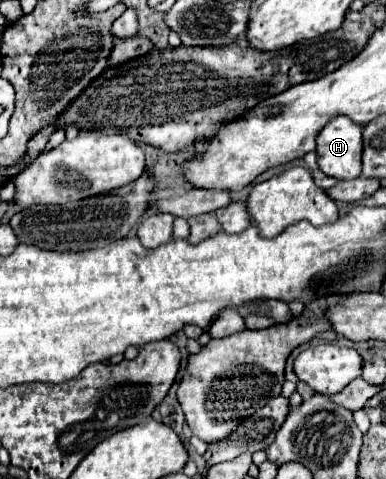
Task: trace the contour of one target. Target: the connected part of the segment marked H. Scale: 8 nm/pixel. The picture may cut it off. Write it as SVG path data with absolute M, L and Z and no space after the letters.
M336 117L316 141L318 165L328 177L348 181L362 173L362 125L348 117Z

